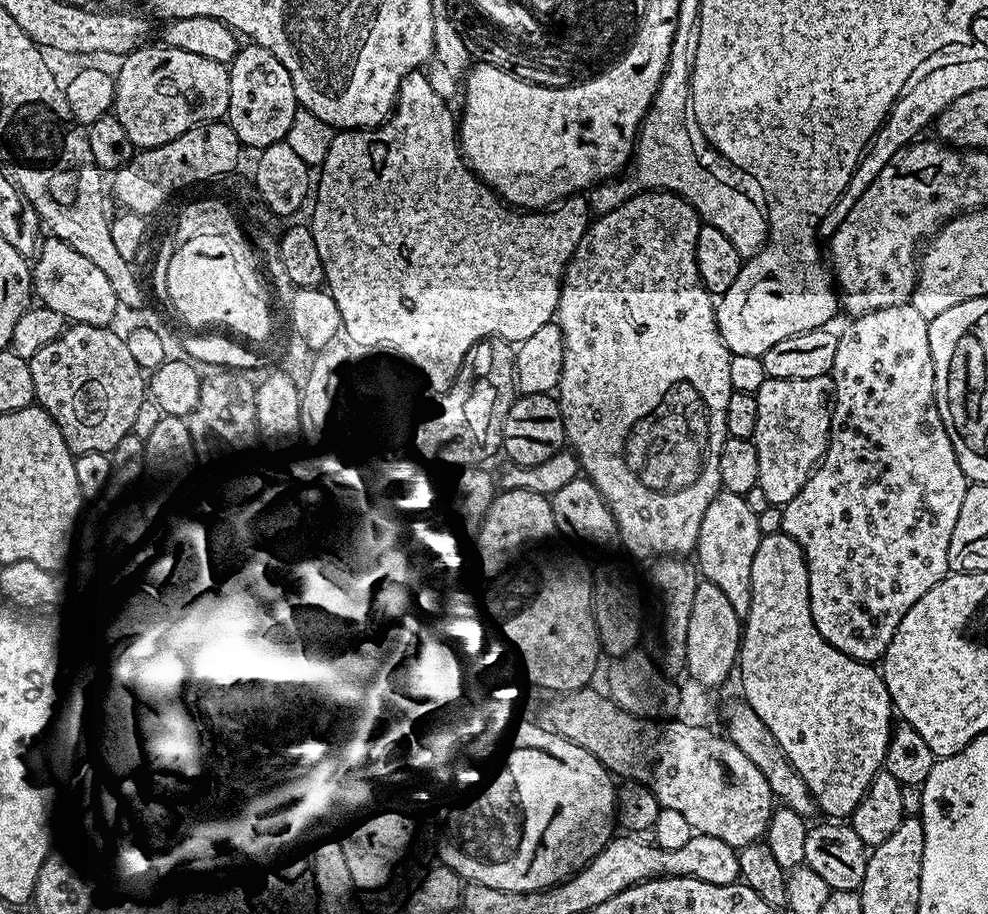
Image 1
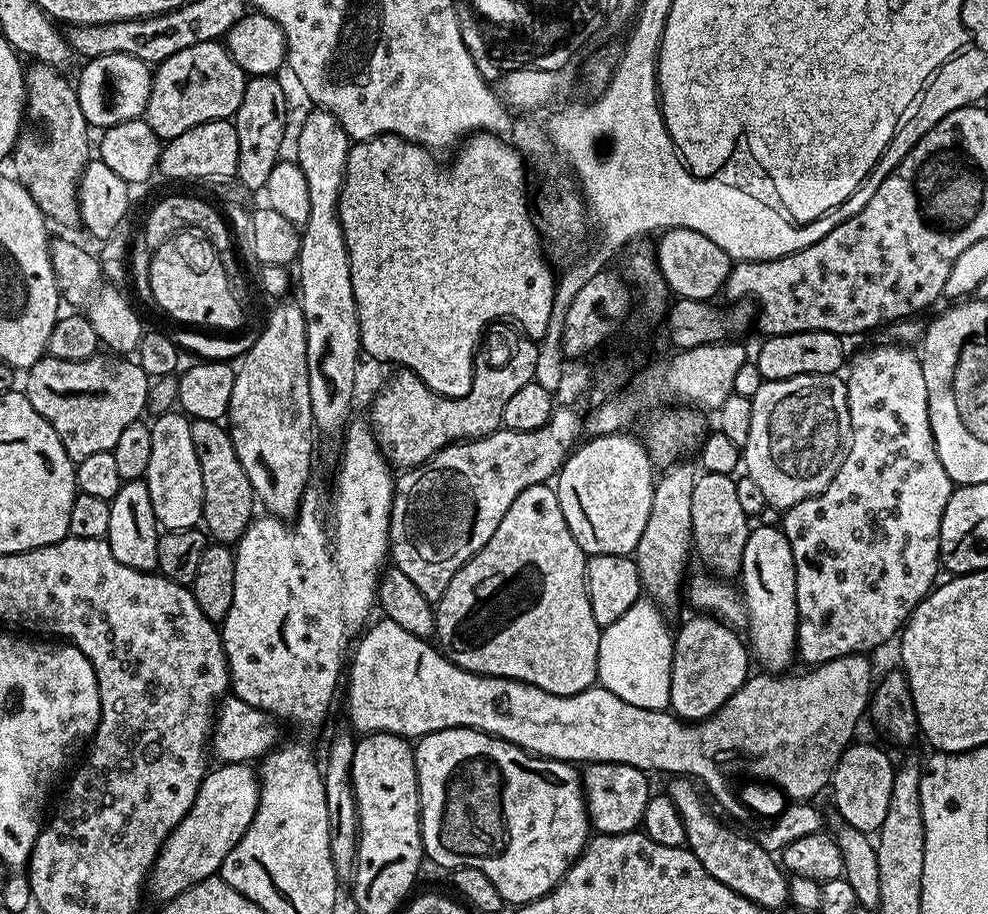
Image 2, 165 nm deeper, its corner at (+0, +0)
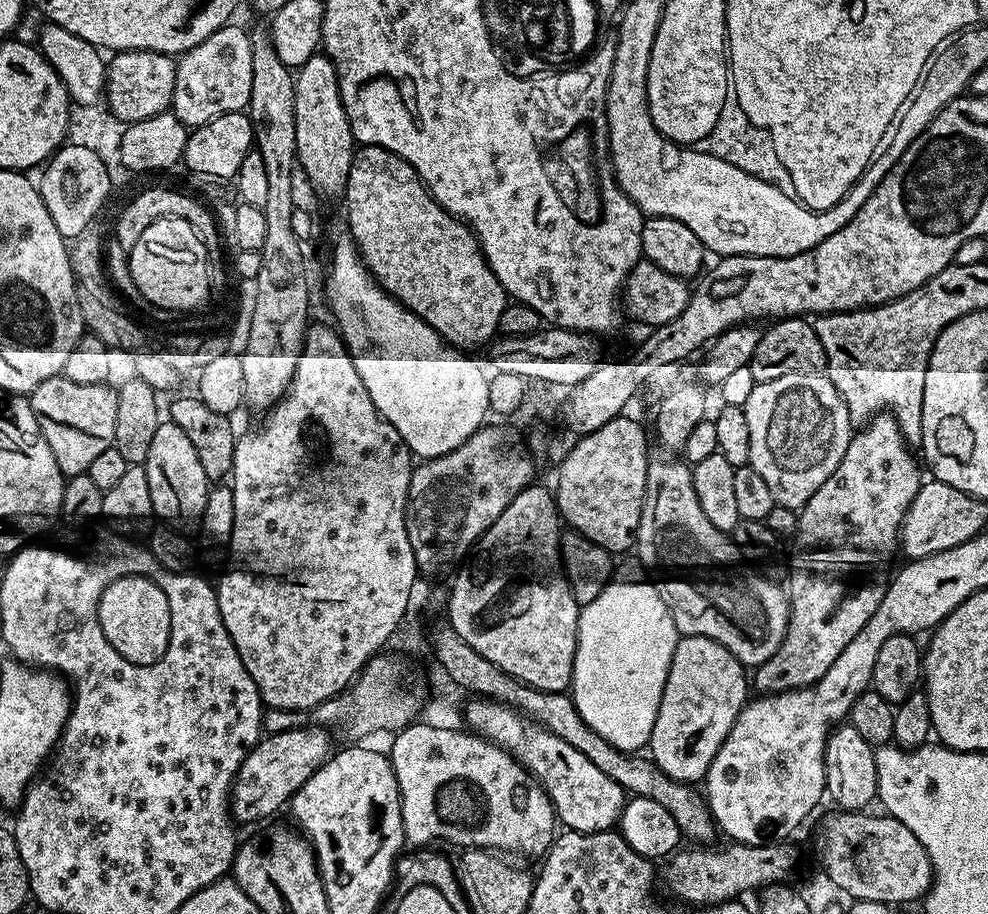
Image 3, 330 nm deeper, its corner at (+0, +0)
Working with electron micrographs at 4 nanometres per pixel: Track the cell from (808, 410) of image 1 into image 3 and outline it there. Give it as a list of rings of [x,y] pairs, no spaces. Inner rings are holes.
[[[824,372],[786,374],[770,382],[756,383],[743,409],[750,426],[748,464],[758,470],[777,504],[797,510],[803,508],[814,490],[818,490],[818,486],[822,486],[822,482],[838,470],[838,462],[842,462],[842,454],[846,454],[846,446],[854,435],[854,421],[850,418],[846,402],[842,402],[838,390],[834,390],[834,382],[830,382]]]

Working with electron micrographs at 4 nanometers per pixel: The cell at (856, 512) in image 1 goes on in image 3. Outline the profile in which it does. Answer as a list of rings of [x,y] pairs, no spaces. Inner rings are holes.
[[[890,414],[874,416],[861,428],[864,429],[861,432],[859,429],[846,446],[846,454],[842,454],[842,462],[838,462],[838,470],[834,470],[834,474],[830,474],[830,478],[826,478],[826,482],[822,482],[822,486],[818,486],[818,490],[814,490],[812,497],[804,504],[803,508],[799,509],[794,537],[796,549],[792,552],[792,569],[788,572],[788,584],[786,583],[788,629],[778,646],[778,650],[774,650],[772,657],[755,669],[754,688],[757,693],[789,692],[795,688],[809,688],[811,684],[818,683],[828,673],[830,666],[834,666],[834,658],[838,658],[838,654],[842,654],[842,650],[846,650],[846,646],[850,646],[850,638],[854,638],[854,634],[858,634],[858,630],[862,630],[862,626],[866,626],[866,622],[870,622],[870,614],[874,614],[874,610],[878,610],[878,602],[882,602],[884,597],[884,589],[890,579],[888,563],[891,562],[892,555],[898,552],[900,527],[904,521],[906,510],[910,506],[910,502],[914,502],[914,494],[918,494],[922,483],[921,465],[918,460],[918,465],[916,465],[915,458],[908,453],[910,451],[909,445],[905,441],[904,435],[900,433],[898,422]]]

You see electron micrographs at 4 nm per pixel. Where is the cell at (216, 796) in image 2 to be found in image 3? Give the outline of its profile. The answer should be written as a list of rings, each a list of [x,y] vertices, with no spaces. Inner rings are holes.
[[[301,726],[265,735],[238,770],[230,793],[230,812],[241,825],[272,816],[333,755],[329,733],[320,726]]]

